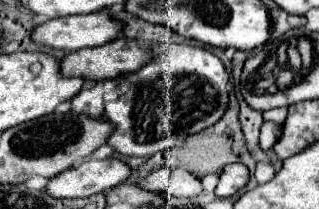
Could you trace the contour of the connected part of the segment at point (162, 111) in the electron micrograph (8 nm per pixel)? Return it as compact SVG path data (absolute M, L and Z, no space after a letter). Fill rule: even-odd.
M175 42L153 44L159 58L133 74L83 86L71 100L73 112L105 118L117 126L107 144L127 156L153 156L159 150L181 144L187 136L217 124L229 106L229 72L223 62L205 48Z

